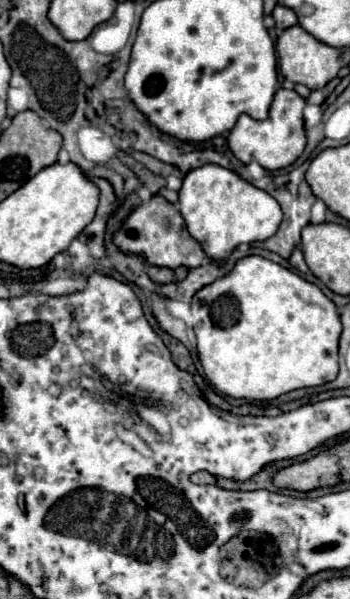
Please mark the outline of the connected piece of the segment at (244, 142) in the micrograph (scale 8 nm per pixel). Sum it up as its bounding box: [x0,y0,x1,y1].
[227,88,307,170]

